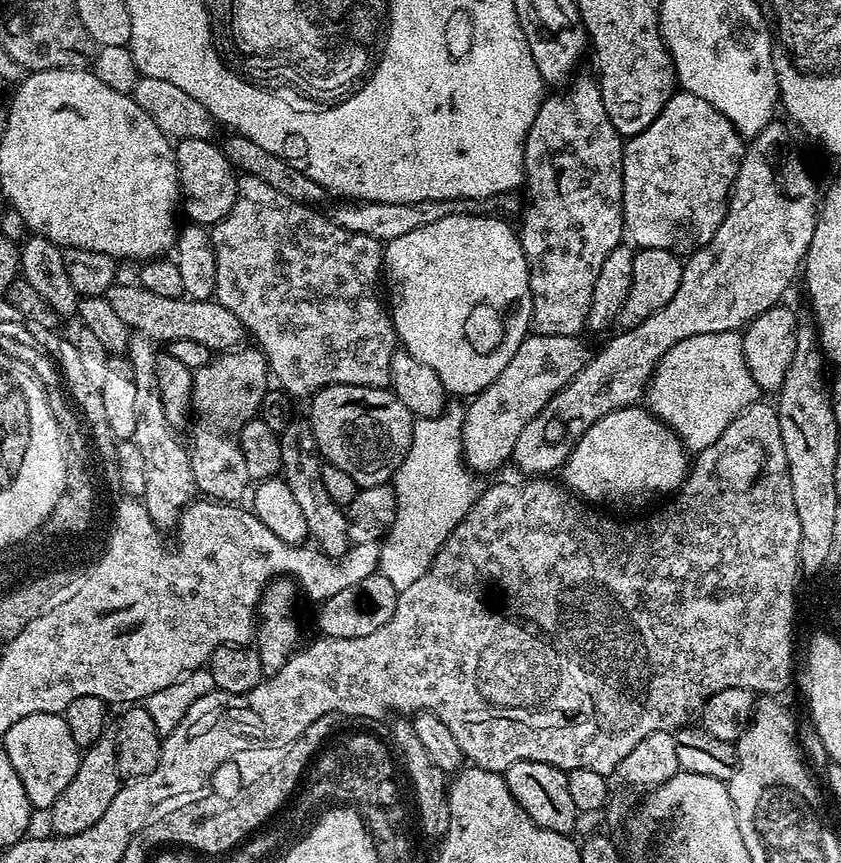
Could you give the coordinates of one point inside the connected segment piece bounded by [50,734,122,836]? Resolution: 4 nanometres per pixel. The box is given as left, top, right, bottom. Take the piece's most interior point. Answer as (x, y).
(97, 779)

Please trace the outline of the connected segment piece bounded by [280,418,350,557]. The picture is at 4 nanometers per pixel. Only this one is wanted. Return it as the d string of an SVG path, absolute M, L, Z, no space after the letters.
M290 419L283 431L280 432L280 445L282 446L280 476L286 482L286 486L290 486L298 506L302 506L302 514L306 517L309 537L327 556L344 556L350 547L348 518L345 509L336 504L334 498L330 498L330 493L322 483L324 464L311 423L307 419Z

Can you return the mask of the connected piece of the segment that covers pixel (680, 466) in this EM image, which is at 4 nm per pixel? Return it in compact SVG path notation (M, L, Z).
M633 406L598 418L598 422L582 434L564 464L562 480L575 495L597 505L648 504L675 493L689 467L690 453L680 437L647 407Z

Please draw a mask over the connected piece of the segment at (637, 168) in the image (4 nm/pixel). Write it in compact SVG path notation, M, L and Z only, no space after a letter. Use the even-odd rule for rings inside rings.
M680 90L668 100L662 114L646 130L627 137L624 146L624 231L637 249L657 248L691 254L704 248L722 226L728 212L732 183L746 151L745 137L710 102Z

